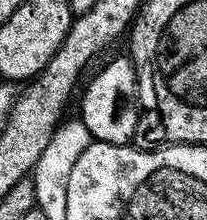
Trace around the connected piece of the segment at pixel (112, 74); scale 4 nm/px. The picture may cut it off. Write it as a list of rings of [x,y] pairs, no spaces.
[[[127,55],[113,58],[92,77],[83,91],[77,111],[94,140],[114,145],[125,145],[136,140],[140,112],[139,80],[135,74],[135,65]]]

